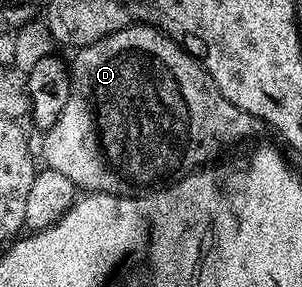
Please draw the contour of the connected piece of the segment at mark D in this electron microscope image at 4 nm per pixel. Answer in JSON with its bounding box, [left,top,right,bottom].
[41,24,254,196]

